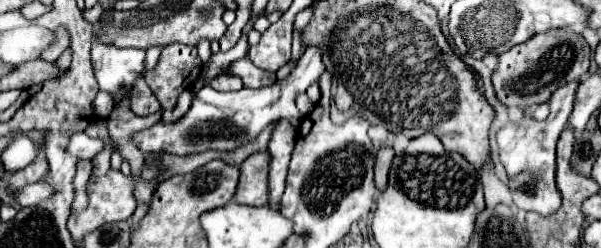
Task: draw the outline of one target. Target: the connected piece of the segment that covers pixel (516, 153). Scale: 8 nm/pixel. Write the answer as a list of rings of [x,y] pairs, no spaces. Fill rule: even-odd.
[[[565,85],[563,89],[555,91],[551,115],[545,121],[535,121],[531,113],[525,113],[521,121],[507,121],[497,131],[499,159],[509,177],[513,203],[523,211],[537,211],[541,215],[551,215],[561,205],[561,197],[555,187],[555,145],[559,133],[567,123],[567,117],[571,115],[573,97],[575,97],[575,87]]]

